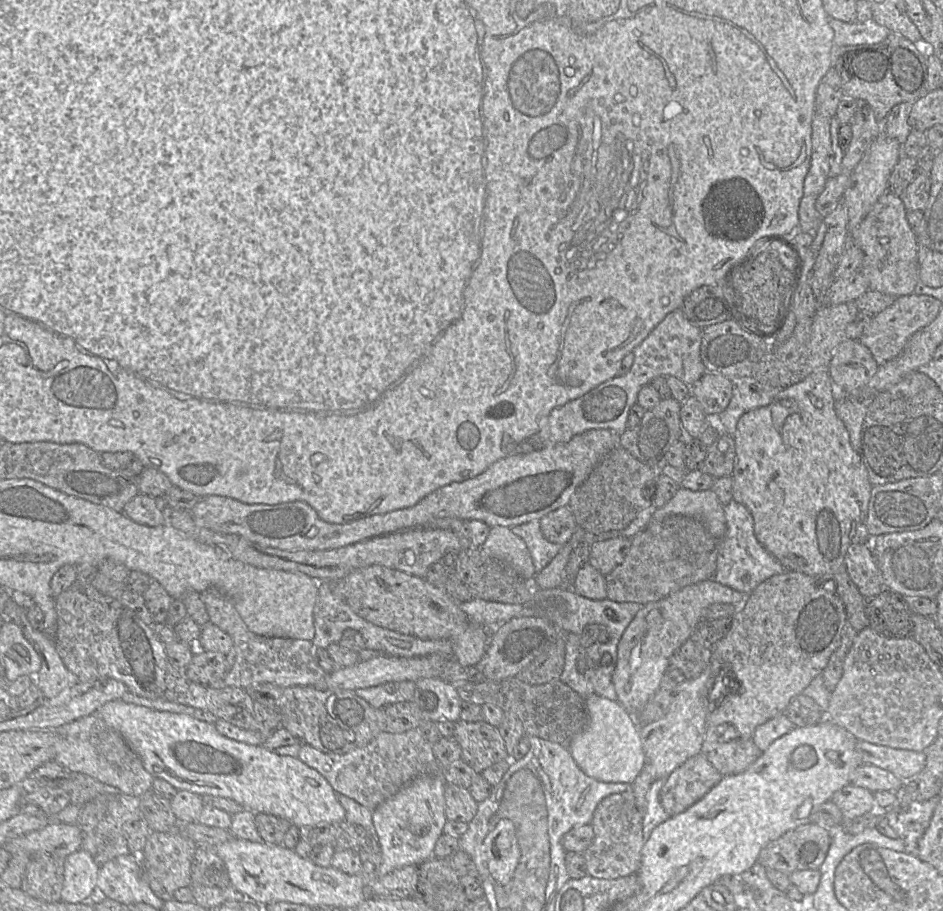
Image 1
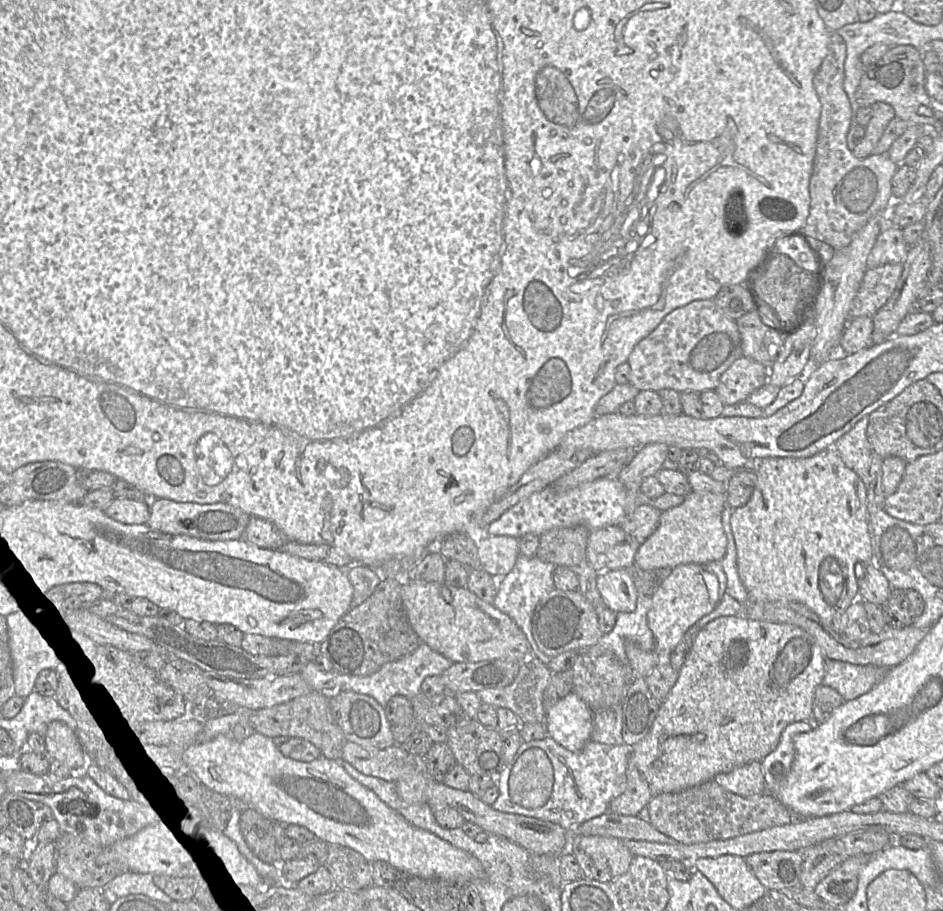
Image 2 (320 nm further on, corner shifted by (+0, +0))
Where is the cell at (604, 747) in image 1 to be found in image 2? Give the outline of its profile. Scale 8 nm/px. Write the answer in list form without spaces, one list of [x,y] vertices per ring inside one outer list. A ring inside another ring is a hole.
[[[571,691],[547,710],[545,724],[549,737],[567,750],[579,752],[590,740],[593,712]]]

